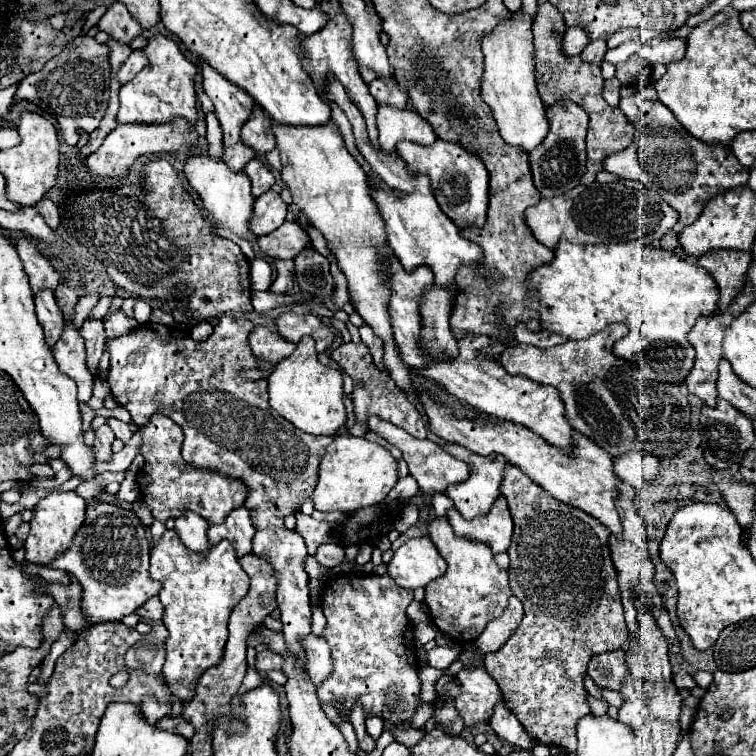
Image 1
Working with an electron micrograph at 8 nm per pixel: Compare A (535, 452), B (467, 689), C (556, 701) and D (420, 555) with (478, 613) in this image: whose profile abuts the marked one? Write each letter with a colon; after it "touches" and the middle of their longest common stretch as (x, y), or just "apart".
A: apart
B: apart
C: touches (509, 583)
D: touches (441, 556)

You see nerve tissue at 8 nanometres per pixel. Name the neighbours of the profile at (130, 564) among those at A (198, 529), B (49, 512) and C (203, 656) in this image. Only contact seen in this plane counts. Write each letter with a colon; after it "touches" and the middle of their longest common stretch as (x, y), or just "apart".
A: apart
B: touches (74, 534)
C: touches (150, 574)

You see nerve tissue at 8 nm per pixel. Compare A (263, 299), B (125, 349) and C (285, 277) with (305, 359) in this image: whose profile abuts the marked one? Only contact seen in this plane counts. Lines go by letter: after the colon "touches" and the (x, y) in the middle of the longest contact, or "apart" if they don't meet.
A: apart
B: touches (283, 416)
C: apart

